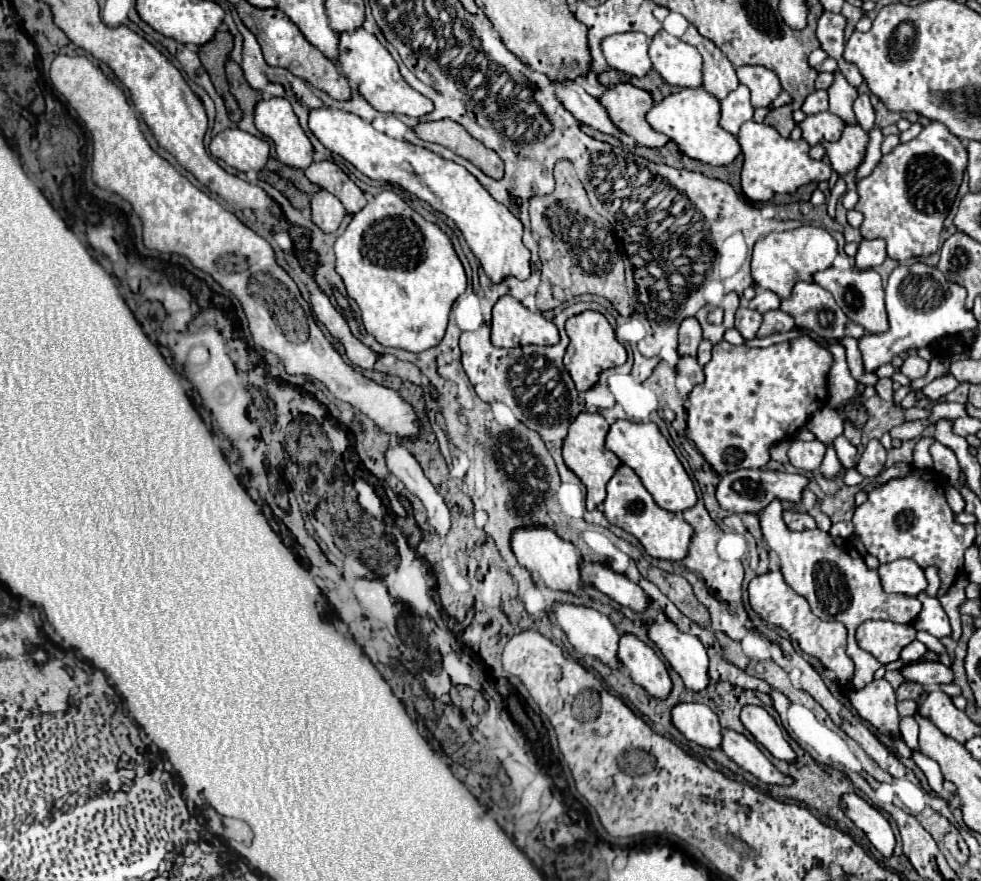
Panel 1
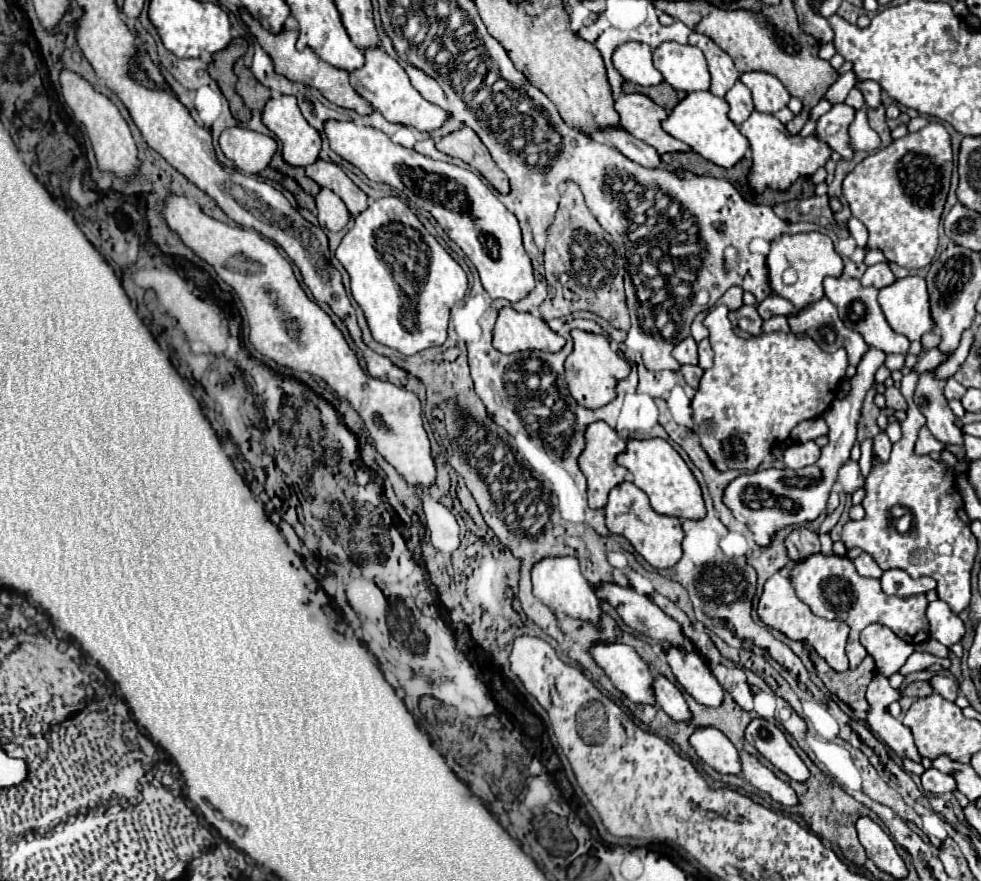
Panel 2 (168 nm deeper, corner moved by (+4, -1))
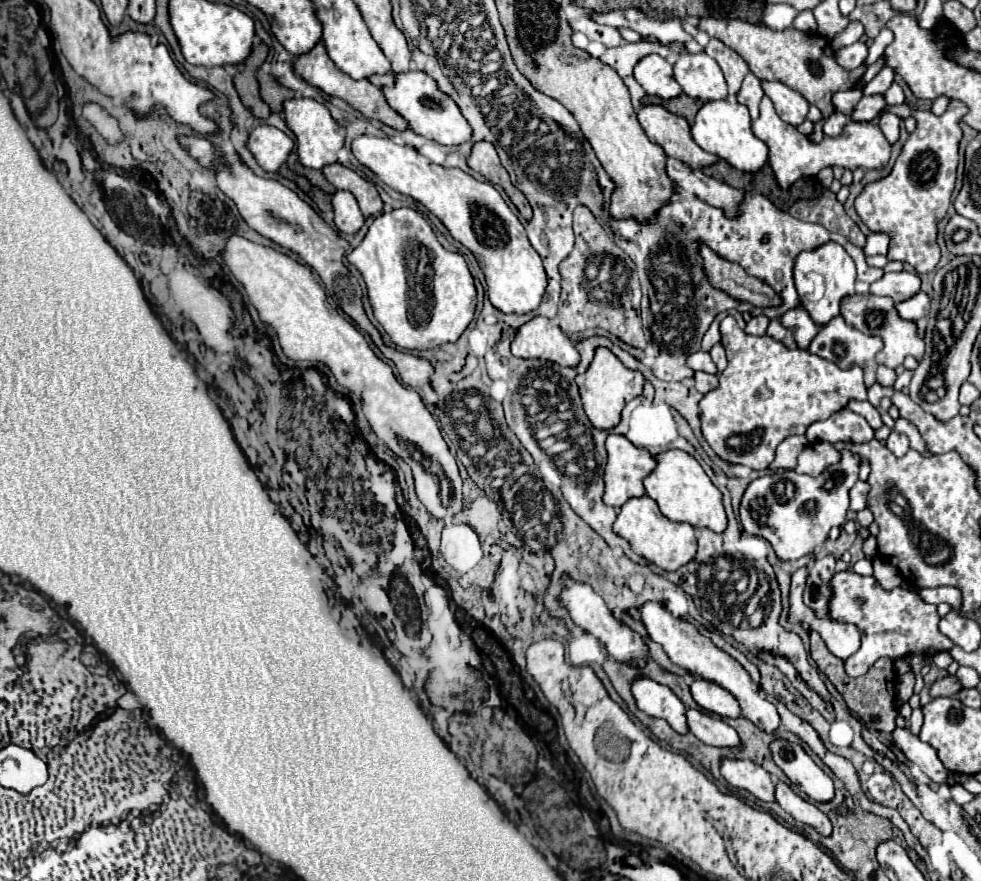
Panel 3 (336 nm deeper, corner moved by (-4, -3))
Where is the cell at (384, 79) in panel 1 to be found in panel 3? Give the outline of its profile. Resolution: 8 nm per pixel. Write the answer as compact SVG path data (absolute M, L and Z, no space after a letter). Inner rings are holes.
M409 71L407 75L397 75L393 87L383 87L381 89L387 97L387 103L409 121L409 127L417 133L423 135L431 141L437 141L441 145L463 145L471 139L471 125L463 117L459 105L437 87L437 81L429 77L423 71Z

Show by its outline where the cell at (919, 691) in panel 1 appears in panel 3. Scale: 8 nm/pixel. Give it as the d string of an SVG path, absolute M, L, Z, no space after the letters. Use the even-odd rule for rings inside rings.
M945 677L931 685L931 697L955 697L961 689L963 685L957 677Z

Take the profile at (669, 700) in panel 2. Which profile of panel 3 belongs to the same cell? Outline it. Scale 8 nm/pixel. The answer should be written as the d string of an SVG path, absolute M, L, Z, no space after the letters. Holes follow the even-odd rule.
M687 709L687 721L689 721L691 733L707 745L713 745L713 747L737 747L737 745L741 745L737 731L721 719L711 719L711 717L703 715L701 711Z

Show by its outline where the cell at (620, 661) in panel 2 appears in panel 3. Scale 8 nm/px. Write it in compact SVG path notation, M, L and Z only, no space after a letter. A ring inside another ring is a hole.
M639 677L633 683L633 697L641 711L651 717L665 719L677 733L689 733L687 725L687 707L679 701L679 697L665 685L655 683L653 679Z

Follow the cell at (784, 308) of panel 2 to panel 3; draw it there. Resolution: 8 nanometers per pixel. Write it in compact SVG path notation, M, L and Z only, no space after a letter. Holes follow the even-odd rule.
M797 307L797 309L791 309L787 311L783 317L781 317L781 323L791 329L791 333L795 335L795 341L797 341L797 347L799 349L809 349L809 343L811 339L817 335L819 327L811 321L811 317L807 315L807 311L803 307Z

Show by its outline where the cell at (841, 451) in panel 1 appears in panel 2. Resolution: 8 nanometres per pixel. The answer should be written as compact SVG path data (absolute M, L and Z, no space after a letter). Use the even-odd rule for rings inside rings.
M847 459L841 469L839 469L839 479L837 479L843 487L845 493L853 493L857 491L859 487L863 487L863 477L861 477L861 471L859 471L859 463L853 461L853 459Z

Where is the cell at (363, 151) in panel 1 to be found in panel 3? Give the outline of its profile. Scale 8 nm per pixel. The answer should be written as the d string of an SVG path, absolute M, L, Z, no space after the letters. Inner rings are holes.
M361 135L353 141L353 155L383 183L425 205L447 227L451 237L477 257L493 307L503 313L517 315L531 313L539 307L547 287L547 275L541 257L531 247L525 227L491 183L477 181L461 169L435 165L417 149L397 145L391 139Z

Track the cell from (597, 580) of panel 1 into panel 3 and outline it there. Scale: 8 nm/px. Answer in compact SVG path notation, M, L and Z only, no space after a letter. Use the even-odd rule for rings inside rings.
M645 603L639 609L639 613L641 613L641 619L643 619L643 625L647 627L649 637L653 641L657 641L665 649L665 653L669 655L669 659L675 665L687 669L691 675L697 675L697 677L701 677L705 681L717 683L719 687L727 689L739 701L741 711L743 711L743 717L747 717L749 721L753 721L759 729L767 731L769 735L775 735L775 731L781 725L781 717L779 717L775 705L771 701L767 701L765 695L759 693L759 685L753 683L753 679L749 677L749 673L729 653L725 653L719 647L715 647L713 641L709 637L701 635L695 625L691 625L691 623L687 623L683 619L673 617L659 603Z

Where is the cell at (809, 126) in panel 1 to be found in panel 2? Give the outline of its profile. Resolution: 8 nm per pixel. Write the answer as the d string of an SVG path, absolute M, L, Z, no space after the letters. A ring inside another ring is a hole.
M839 103L839 105L833 105L831 111L821 115L817 119L817 127L815 127L815 137L825 141L843 159L853 157L851 141L847 135L847 127L851 125L853 115L855 115L855 109L847 107L845 103Z

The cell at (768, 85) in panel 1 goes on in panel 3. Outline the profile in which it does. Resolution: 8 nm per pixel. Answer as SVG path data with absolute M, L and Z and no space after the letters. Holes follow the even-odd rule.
M763 81L763 91L773 101L775 111L783 121L791 123L793 127L799 127L805 121L809 103L801 93L789 89L779 81Z

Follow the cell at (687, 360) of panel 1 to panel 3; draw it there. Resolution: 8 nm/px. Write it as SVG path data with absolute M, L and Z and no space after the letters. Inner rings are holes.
M695 373L695 387L697 387L697 391L699 393L707 393L707 391L711 391L711 389L715 389L719 383L717 383L717 375L709 375L709 373Z

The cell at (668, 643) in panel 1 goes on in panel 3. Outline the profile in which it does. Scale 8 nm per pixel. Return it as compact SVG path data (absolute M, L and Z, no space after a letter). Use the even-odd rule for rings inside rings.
M695 679L691 685L691 695L701 709L715 713L719 717L737 719L741 715L741 707L739 703L735 703L735 697L729 691L723 691L723 687L715 683Z

